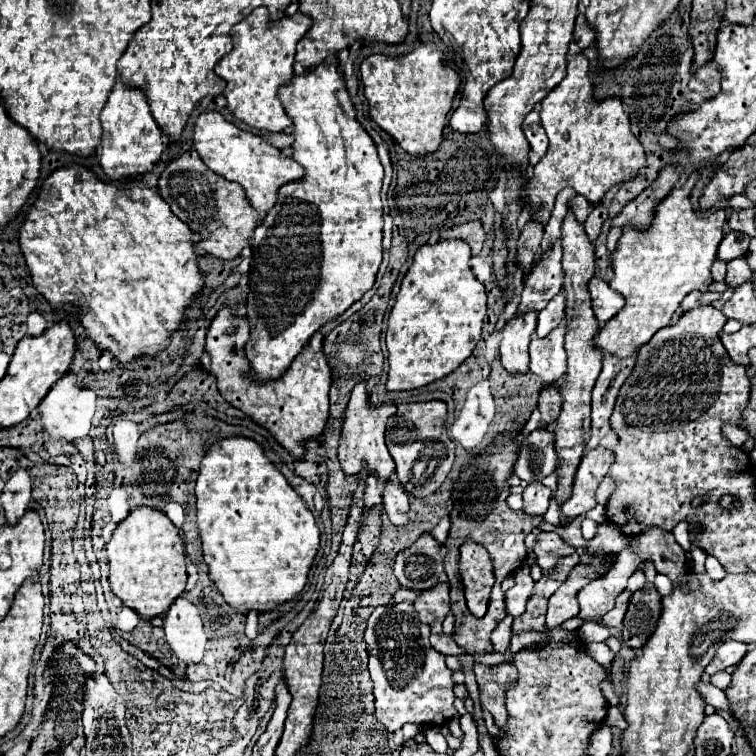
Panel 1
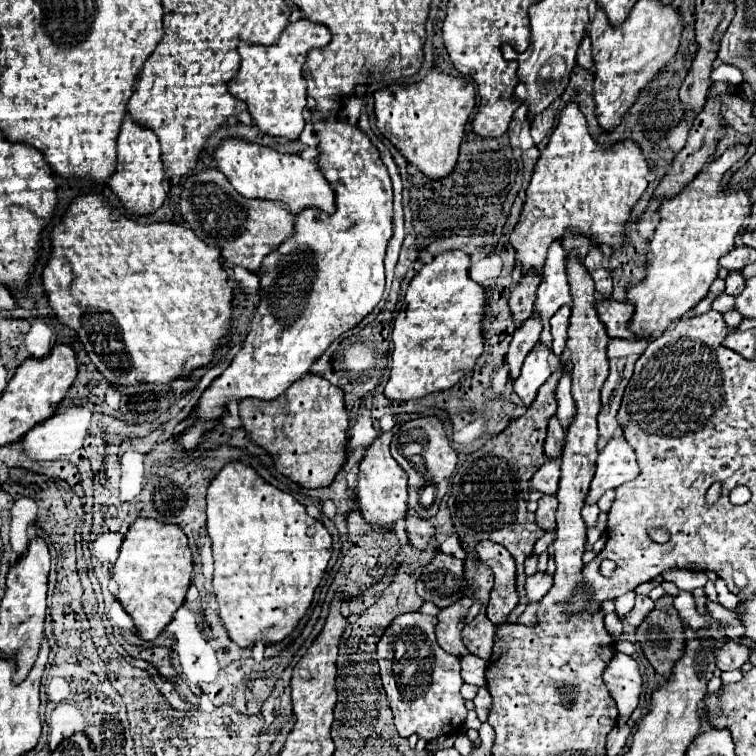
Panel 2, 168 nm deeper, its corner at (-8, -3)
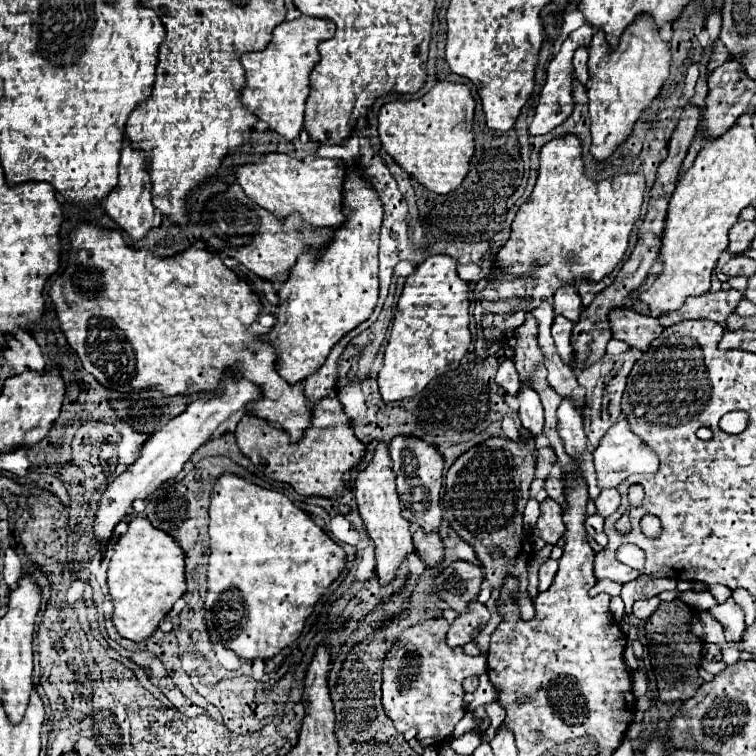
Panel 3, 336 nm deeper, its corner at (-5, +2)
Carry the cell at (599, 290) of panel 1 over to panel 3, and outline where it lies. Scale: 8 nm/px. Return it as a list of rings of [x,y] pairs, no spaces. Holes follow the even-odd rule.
[[[633,308],[613,310],[609,318],[613,338],[627,342],[631,348],[637,348],[641,352],[645,352],[645,348],[649,348],[649,344],[663,332],[663,326],[657,318],[639,314]]]

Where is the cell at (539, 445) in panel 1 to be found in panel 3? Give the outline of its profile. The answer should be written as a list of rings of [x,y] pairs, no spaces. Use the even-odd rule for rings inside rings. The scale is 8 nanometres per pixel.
[[[549,476],[549,480],[545,480],[545,490],[547,490],[547,494],[549,494],[551,500],[561,500],[563,492],[565,492],[565,484],[563,484],[561,478]]]

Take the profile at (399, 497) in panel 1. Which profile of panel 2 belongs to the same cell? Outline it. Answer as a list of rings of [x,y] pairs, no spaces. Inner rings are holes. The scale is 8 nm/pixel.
[[[408,509],[408,517],[406,517],[406,531],[408,531],[408,539],[416,549],[424,549],[428,539],[434,535],[434,525],[428,519],[416,517],[414,509]]]

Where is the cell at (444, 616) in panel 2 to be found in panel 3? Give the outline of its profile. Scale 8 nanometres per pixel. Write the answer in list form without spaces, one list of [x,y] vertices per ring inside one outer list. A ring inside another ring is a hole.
[[[471,602],[469,604],[469,612],[461,614],[449,628],[447,632],[447,644],[451,648],[455,646],[465,646],[467,642],[473,640],[473,636],[477,636],[477,632],[481,632],[481,628],[485,628],[485,624],[491,620],[489,610],[479,604],[479,602]]]

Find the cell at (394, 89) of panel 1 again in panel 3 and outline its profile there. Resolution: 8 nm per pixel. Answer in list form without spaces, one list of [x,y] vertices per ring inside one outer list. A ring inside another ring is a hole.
[[[437,82],[421,100],[389,102],[379,112],[379,140],[385,152],[421,186],[449,194],[467,176],[475,152],[475,100],[465,84]]]

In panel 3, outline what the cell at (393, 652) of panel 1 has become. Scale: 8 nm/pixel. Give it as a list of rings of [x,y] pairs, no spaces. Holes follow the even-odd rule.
[[[431,618],[425,620],[401,634],[401,638],[393,644],[385,658],[383,668],[383,710],[393,720],[395,728],[403,734],[409,728],[417,728],[417,740],[425,746],[439,746],[453,736],[455,724],[465,716],[463,706],[463,680],[473,674],[487,672],[487,656],[467,656],[463,648],[449,648],[445,644],[445,632],[449,630],[449,622],[445,618]]]

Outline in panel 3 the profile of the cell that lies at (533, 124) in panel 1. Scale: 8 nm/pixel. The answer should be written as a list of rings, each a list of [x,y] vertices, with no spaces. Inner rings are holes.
[[[583,24],[579,30],[571,32],[567,36],[567,40],[563,42],[559,54],[549,64],[549,68],[547,68],[547,84],[541,90],[541,98],[539,98],[537,106],[535,106],[535,116],[533,116],[533,122],[529,126],[531,134],[547,134],[547,132],[555,130],[559,124],[563,124],[571,116],[573,104],[575,104],[573,96],[571,96],[571,92],[573,92],[573,86],[571,86],[571,82],[573,82],[573,64],[571,64],[571,60],[573,60],[573,54],[575,54],[575,50],[579,46],[589,48],[593,34],[595,34],[595,30],[589,24]]]

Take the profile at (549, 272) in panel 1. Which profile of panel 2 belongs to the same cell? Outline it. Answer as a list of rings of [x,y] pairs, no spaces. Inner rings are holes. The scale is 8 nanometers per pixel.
[[[534,311],[534,315],[516,329],[510,349],[506,353],[506,361],[510,367],[510,379],[516,379],[520,375],[522,361],[528,355],[528,351],[534,347],[534,343],[540,339],[540,333],[542,333],[542,321],[540,321],[540,315]]]

